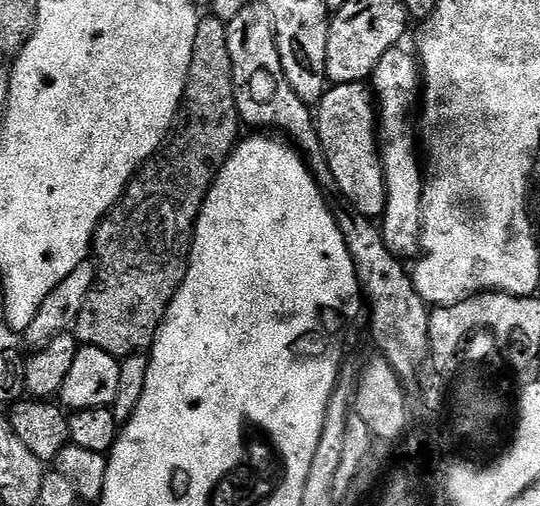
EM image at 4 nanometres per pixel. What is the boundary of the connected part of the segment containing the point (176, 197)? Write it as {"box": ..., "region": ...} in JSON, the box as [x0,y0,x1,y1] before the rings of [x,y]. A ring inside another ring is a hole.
{"box":[75,16,243,360],"region":[[[206,16],[206,18],[202,17],[197,23],[195,44],[191,52],[191,68],[187,76],[185,95],[181,101],[181,108],[177,112],[175,130],[176,133],[166,141],[165,145],[134,174],[133,179],[129,181],[128,188],[125,190],[125,193],[121,195],[116,206],[105,215],[105,219],[97,225],[97,230],[93,233],[93,245],[91,250],[95,258],[96,254],[98,258],[96,258],[97,283],[95,283],[92,292],[87,296],[87,304],[83,304],[83,312],[79,312],[77,325],[75,327],[75,337],[81,346],[101,348],[103,352],[107,352],[119,360],[129,358],[132,354],[140,354],[148,351],[150,347],[152,347],[153,340],[157,336],[157,329],[161,327],[161,323],[165,321],[165,317],[167,316],[167,308],[171,304],[173,297],[179,292],[179,288],[185,279],[185,267],[189,265],[189,248],[193,244],[193,230],[197,227],[197,217],[201,215],[201,209],[207,200],[209,189],[213,187],[213,182],[219,176],[223,164],[227,164],[227,160],[233,154],[233,149],[237,147],[239,141],[239,135],[237,135],[237,133],[243,130],[243,123],[240,116],[237,115],[235,84],[231,76],[231,52],[227,49],[227,24],[223,20]]]}

